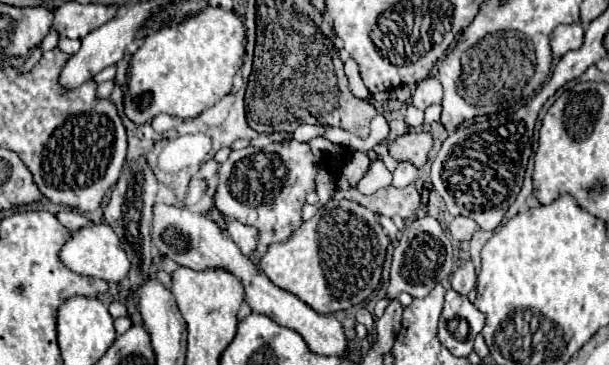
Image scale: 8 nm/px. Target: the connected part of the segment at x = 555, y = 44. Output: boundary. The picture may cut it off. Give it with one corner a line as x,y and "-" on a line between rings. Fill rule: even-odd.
561,24
551,34
551,48
553,56
561,58
569,50
577,50
583,42
583,28
581,24

